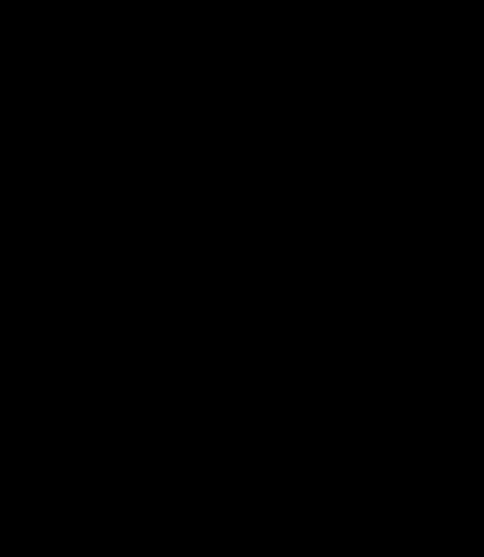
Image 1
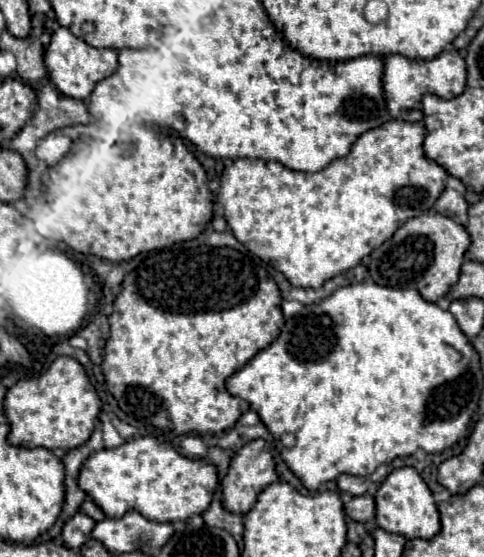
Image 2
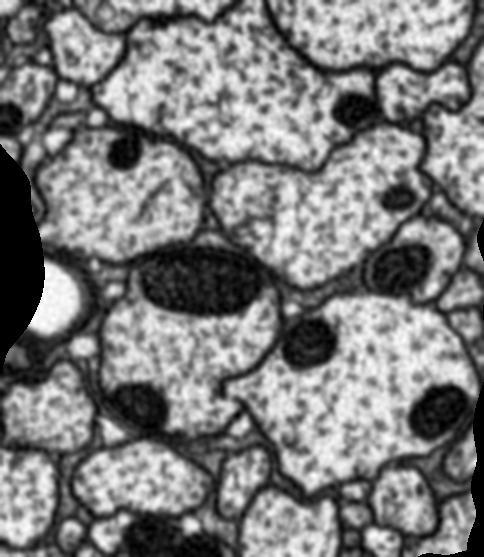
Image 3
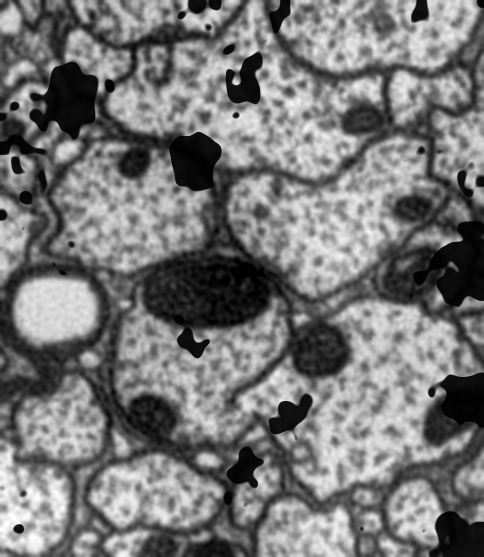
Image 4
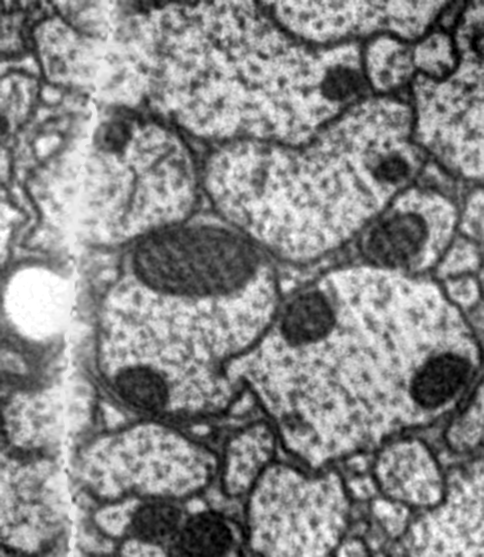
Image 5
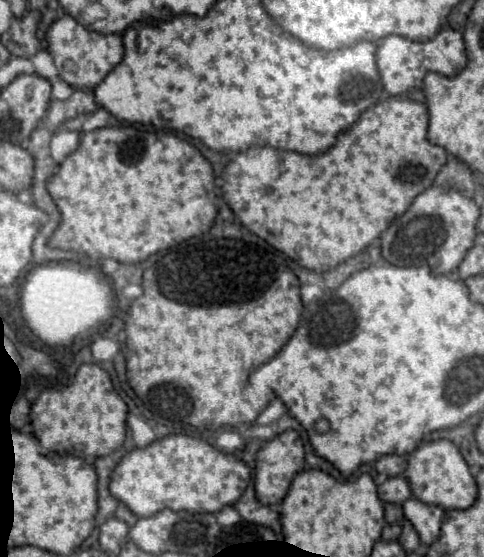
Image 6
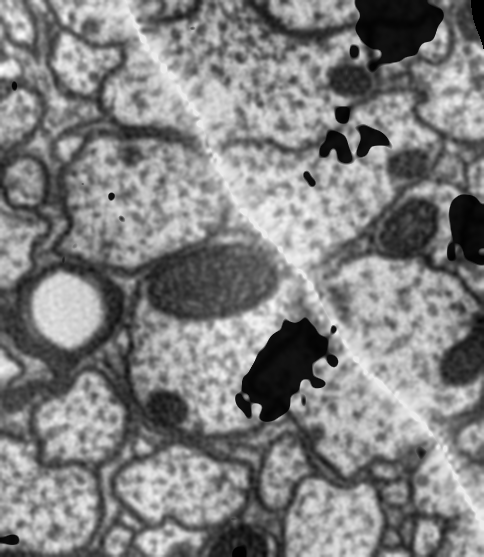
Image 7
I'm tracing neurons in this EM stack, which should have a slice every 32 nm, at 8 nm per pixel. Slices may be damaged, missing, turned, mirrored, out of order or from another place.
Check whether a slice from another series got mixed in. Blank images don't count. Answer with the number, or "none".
none

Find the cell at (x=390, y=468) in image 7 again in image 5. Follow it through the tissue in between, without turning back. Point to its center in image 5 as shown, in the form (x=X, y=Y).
(x=361, y=463)

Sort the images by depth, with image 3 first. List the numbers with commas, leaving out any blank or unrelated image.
3, 5, 6, 4, 2, 7

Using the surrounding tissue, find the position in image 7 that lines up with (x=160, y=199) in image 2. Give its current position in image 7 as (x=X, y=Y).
(x=167, y=204)

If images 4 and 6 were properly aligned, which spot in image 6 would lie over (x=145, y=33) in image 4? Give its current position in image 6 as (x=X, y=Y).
(x=134, y=20)

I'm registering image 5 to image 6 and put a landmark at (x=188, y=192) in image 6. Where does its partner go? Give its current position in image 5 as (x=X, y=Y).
(x=171, y=179)

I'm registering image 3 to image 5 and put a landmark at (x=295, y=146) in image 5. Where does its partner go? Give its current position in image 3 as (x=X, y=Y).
(x=306, y=170)

